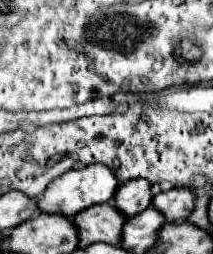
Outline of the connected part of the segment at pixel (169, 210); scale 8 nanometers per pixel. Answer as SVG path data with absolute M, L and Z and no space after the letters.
M170 189L152 199L152 207L164 215L168 223L186 219L194 209L194 193L190 189Z

